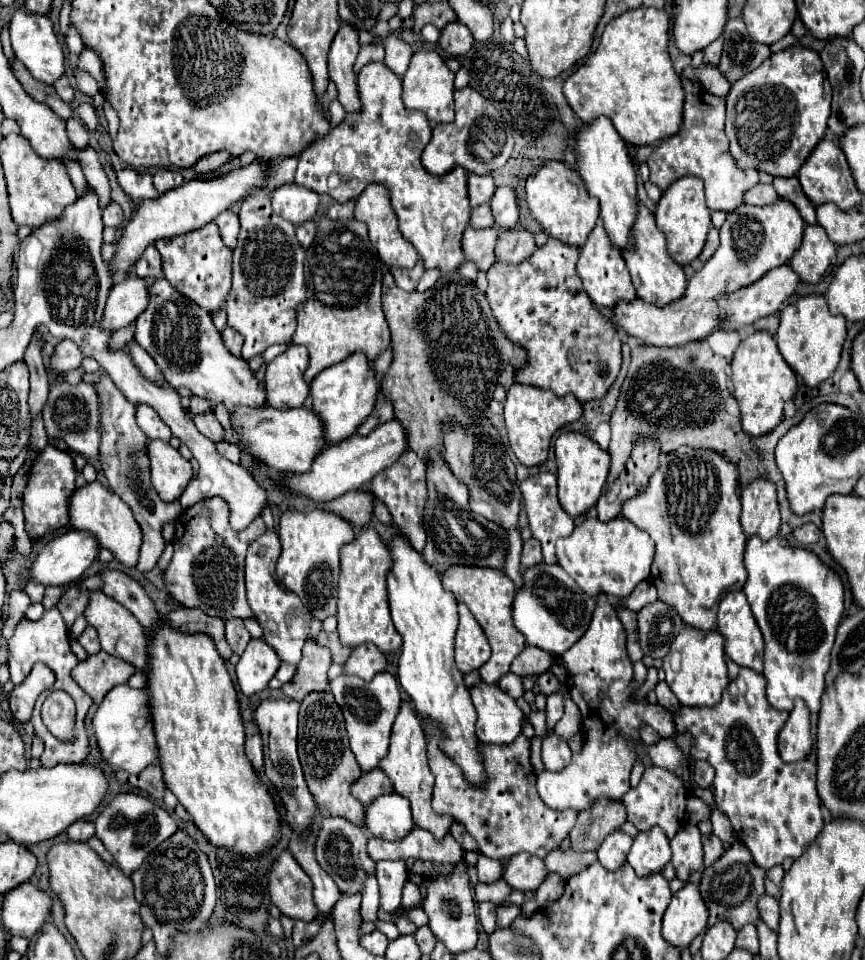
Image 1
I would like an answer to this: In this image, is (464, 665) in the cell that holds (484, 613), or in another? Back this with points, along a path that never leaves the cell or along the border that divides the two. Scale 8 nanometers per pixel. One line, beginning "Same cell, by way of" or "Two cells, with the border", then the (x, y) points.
Two cells, with the border (459, 603), (465, 604), (474, 615), (476, 622), (482, 627), (491, 648), (490, 659), (479, 670)

